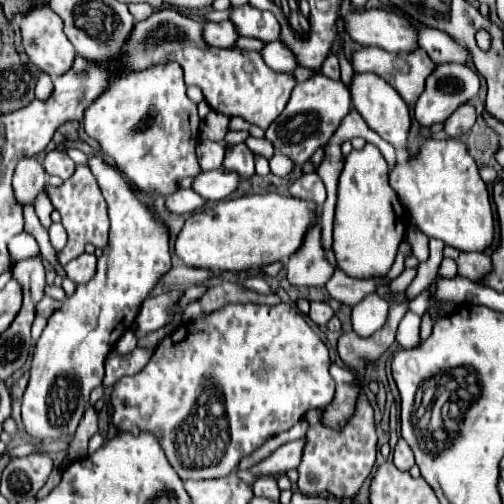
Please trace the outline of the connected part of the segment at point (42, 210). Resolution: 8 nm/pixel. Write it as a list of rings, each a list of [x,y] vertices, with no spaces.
[[[41,191],[38,196],[36,197],[35,201],[35,212],[38,215],[40,222],[42,223],[43,227],[48,230],[52,224],[50,215],[54,210],[53,205],[49,201],[49,198],[45,191]]]

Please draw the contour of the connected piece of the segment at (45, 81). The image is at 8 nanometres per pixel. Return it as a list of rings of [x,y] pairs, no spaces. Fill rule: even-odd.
[[[40,73],[40,77],[38,77],[38,85],[36,85],[36,99],[40,99],[40,101],[48,101],[52,89],[54,89],[52,79],[50,79],[46,73]]]

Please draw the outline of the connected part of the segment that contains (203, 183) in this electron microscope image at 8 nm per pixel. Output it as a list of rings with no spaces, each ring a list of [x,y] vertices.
[[[214,169],[208,173],[200,173],[194,181],[194,191],[200,193],[208,201],[222,201],[230,197],[240,185],[238,173],[230,173],[228,169]]]

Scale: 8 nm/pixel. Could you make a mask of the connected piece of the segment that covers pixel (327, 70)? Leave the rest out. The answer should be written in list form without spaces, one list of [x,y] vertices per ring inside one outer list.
[[[330,53],[330,57],[326,57],[326,61],[322,63],[322,73],[330,79],[340,79],[340,65],[336,53]]]

